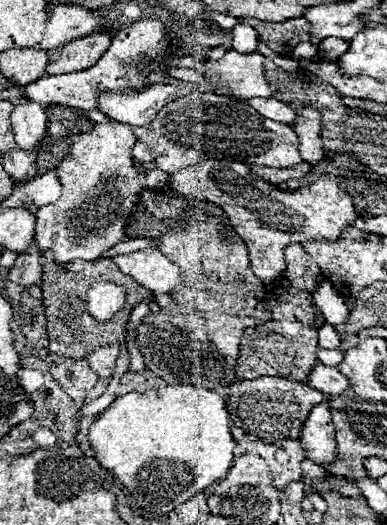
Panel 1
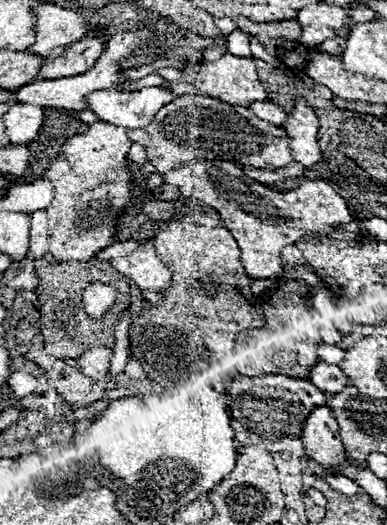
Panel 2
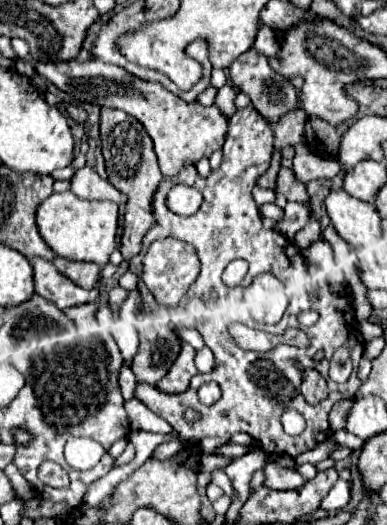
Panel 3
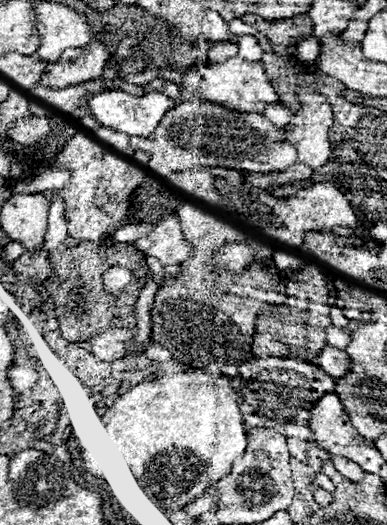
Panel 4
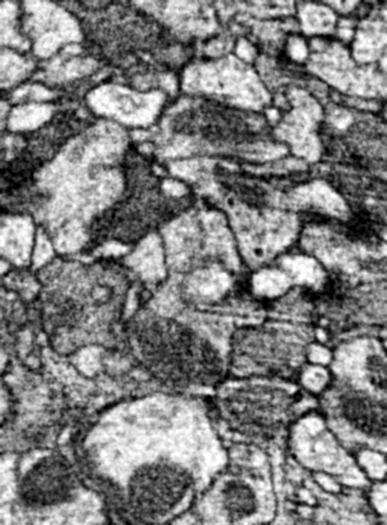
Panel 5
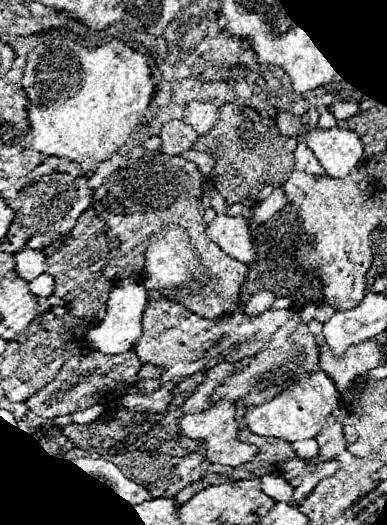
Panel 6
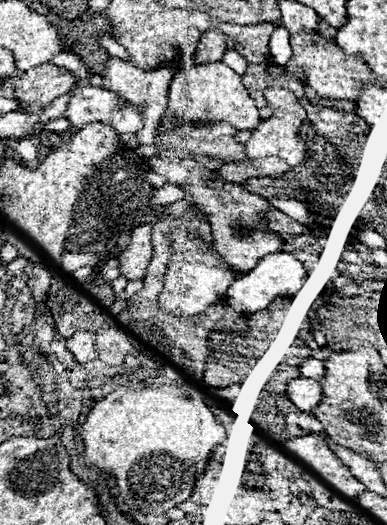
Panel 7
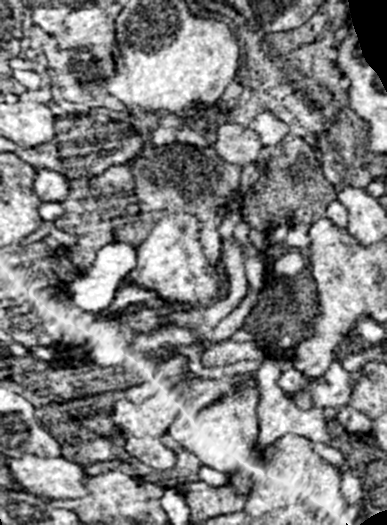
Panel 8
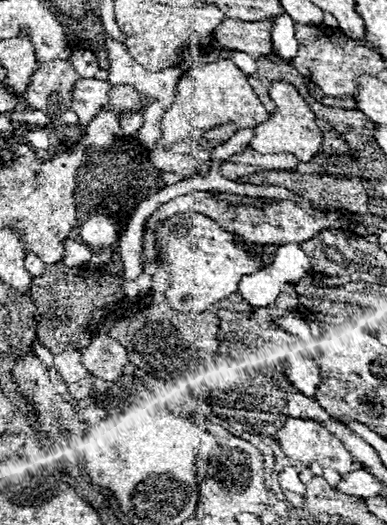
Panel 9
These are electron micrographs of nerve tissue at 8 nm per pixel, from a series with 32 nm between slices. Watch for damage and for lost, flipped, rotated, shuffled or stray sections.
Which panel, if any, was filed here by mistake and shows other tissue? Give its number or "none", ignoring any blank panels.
3

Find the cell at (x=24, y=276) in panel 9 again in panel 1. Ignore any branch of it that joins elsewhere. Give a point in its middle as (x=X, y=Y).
(x=13, y=229)

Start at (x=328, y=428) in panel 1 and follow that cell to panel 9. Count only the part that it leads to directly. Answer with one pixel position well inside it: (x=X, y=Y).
(x=307, y=442)

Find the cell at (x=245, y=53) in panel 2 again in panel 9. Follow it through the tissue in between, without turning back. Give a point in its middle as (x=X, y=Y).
(x=246, y=63)

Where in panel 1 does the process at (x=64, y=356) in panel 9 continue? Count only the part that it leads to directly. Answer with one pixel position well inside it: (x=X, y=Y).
(x=103, y=360)

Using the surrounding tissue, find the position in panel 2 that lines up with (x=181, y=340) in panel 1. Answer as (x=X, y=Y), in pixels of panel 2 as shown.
(x=176, y=342)

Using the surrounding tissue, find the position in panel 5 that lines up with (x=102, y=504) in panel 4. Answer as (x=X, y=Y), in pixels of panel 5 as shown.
(x=109, y=503)

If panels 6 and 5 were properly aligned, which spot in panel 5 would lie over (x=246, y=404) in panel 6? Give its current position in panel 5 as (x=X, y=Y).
(x=257, y=126)

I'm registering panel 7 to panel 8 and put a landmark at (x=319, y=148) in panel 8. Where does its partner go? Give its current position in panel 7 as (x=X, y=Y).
(x=45, y=311)

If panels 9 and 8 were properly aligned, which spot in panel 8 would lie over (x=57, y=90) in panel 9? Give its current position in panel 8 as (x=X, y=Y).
(x=370, y=384)

